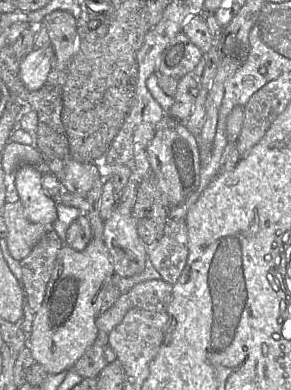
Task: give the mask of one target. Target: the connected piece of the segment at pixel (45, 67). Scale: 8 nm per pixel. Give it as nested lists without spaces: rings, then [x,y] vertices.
[[[35,47],[21,60],[20,78],[28,90],[38,90],[50,79],[52,69],[54,69],[53,47]]]

